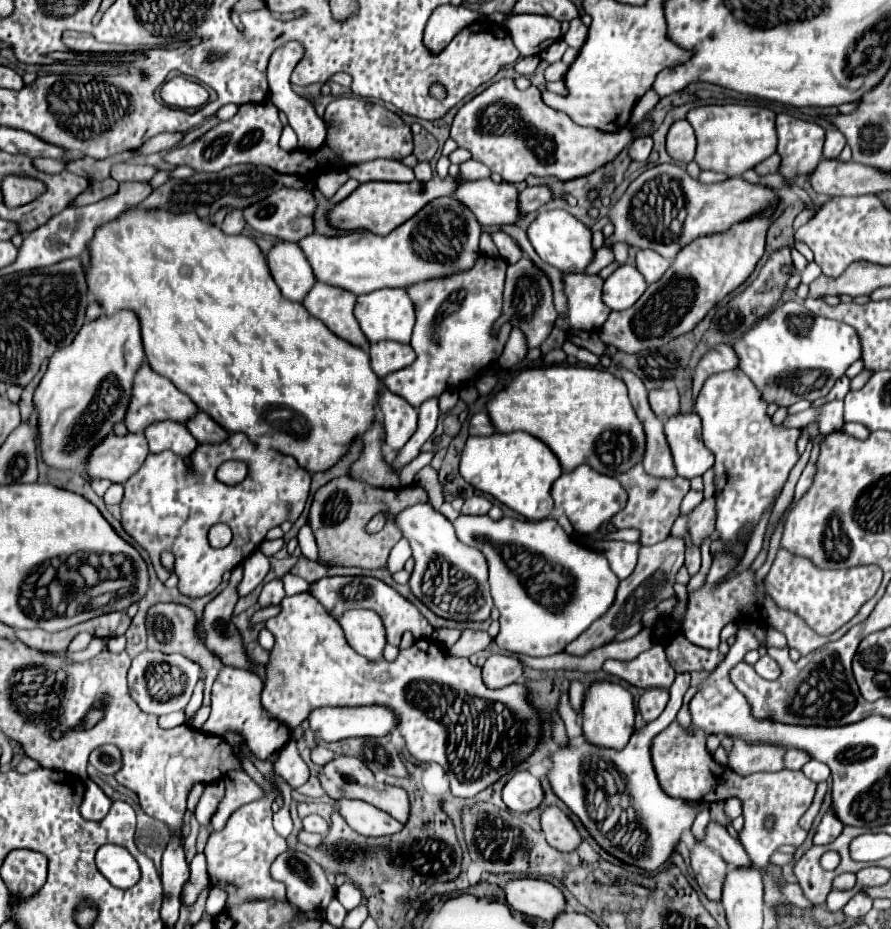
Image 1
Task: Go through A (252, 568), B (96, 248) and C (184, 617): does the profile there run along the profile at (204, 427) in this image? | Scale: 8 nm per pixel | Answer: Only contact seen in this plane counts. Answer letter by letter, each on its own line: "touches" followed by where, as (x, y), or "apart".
A: apart
B: touches (214, 420)
C: apart

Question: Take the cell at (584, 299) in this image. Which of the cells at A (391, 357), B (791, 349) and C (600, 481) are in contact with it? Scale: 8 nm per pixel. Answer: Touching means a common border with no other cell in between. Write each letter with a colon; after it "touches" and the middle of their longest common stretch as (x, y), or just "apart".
A: apart
B: apart
C: apart

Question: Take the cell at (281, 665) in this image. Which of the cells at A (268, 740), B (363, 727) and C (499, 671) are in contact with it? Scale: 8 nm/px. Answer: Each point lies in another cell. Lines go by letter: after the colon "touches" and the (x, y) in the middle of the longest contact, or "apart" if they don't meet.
A: touches (265, 708)
B: touches (358, 706)
C: touches (494, 688)

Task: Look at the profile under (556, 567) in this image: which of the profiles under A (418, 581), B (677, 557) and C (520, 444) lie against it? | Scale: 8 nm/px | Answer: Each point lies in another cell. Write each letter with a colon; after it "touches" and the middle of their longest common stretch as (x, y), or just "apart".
A: touches (485, 558)
B: touches (598, 618)
C: touches (535, 519)

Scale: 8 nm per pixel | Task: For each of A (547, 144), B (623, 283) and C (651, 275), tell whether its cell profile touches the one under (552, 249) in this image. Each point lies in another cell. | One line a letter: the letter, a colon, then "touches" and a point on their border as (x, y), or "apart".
A: apart
B: apart
C: apart

